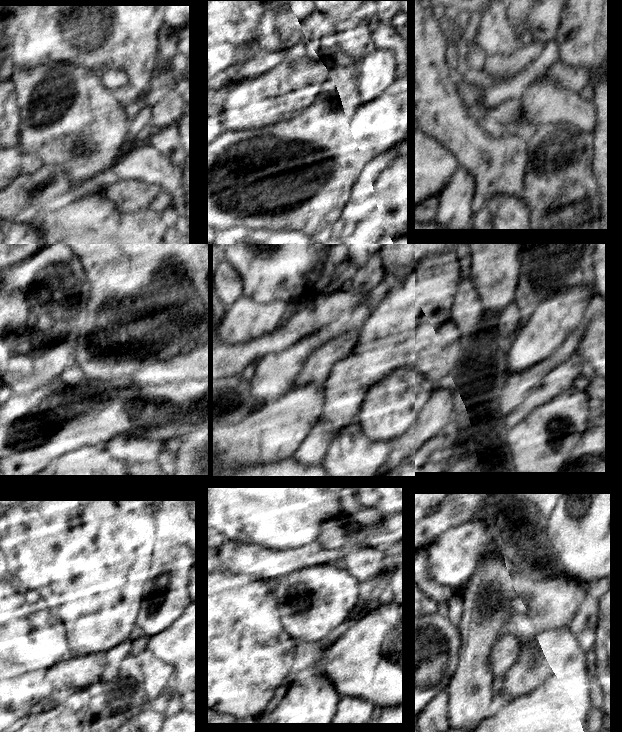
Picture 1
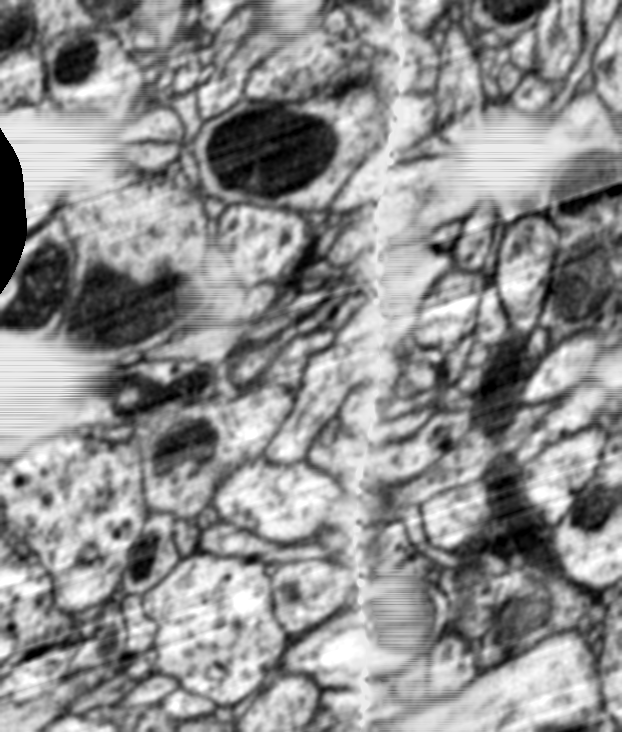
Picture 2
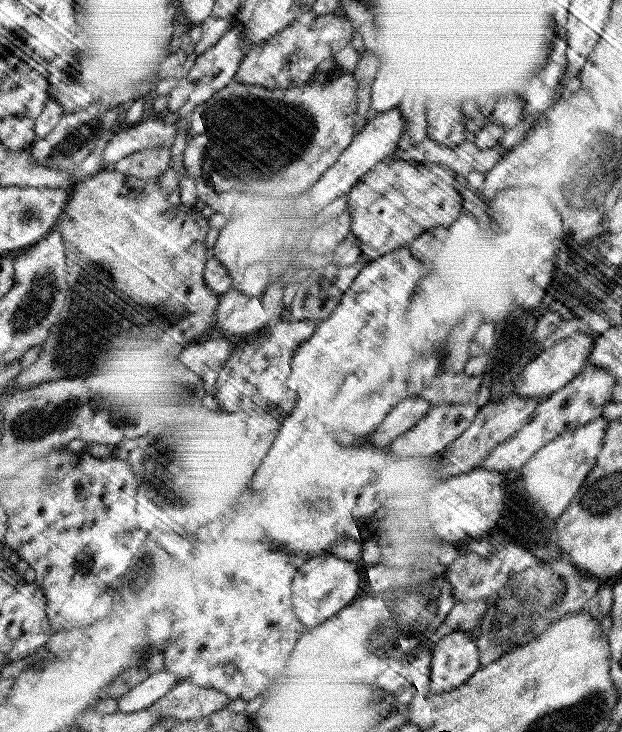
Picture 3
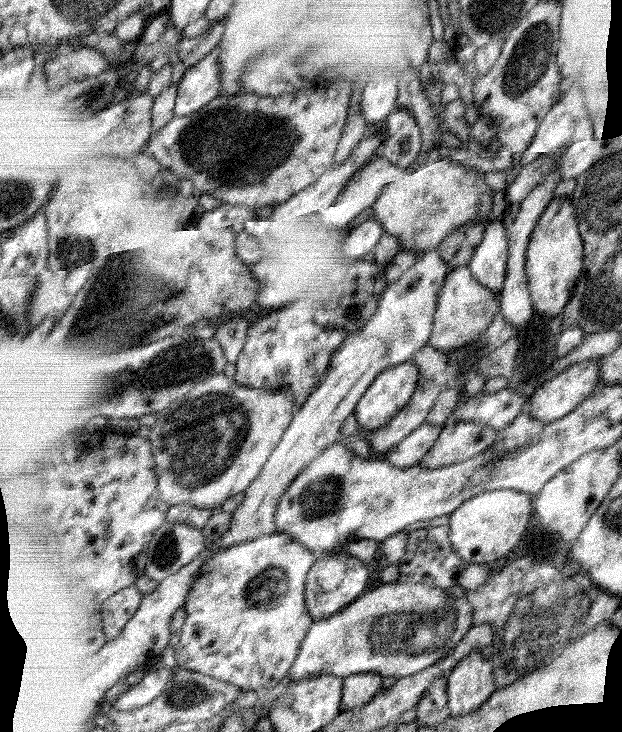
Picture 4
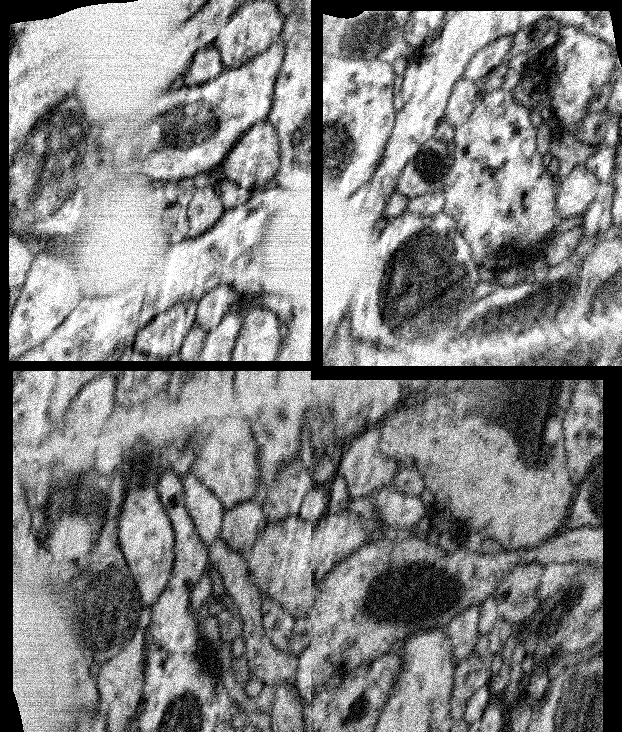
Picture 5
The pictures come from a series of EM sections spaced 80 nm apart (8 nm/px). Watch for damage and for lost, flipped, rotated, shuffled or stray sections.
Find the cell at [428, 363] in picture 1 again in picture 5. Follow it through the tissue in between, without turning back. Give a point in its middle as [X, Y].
[227, 466]

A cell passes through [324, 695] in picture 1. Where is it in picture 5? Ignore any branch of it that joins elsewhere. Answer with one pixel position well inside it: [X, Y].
[255, 23]

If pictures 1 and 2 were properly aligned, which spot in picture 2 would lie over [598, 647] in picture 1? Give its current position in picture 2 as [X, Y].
[597, 658]

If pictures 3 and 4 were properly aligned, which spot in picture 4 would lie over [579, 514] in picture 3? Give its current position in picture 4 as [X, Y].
[597, 533]

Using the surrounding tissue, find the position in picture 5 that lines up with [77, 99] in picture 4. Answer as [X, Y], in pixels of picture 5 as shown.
[573, 601]

